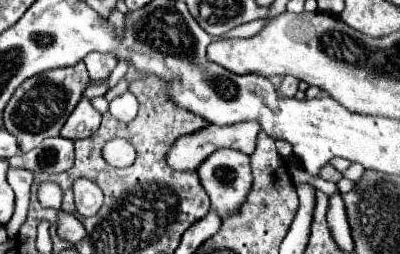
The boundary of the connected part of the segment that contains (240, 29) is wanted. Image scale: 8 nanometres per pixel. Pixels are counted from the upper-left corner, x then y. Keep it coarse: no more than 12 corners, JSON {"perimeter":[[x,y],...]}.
{"perimeter":[[266,20],[236,26],[222,38],[249,38],[260,32]]}

